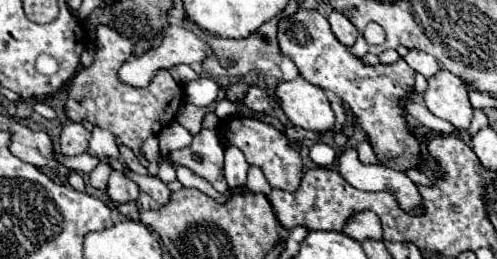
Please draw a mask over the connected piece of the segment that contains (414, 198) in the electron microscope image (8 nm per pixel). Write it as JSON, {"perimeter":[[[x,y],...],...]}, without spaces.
{"perimeter":[[[348,147],[340,153],[340,157],[336,159],[336,171],[354,187],[354,189],[360,189],[360,191],[390,191],[396,201],[400,201],[400,207],[406,211],[406,213],[420,213],[420,193],[416,189],[416,185],[400,171],[396,169],[390,169],[386,165],[364,165],[360,163],[358,159],[358,151]]]}

